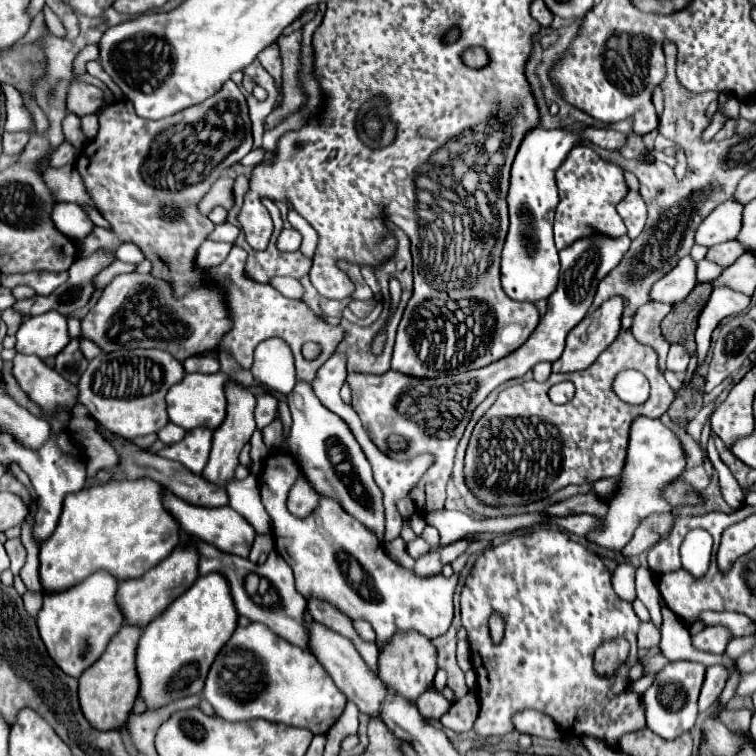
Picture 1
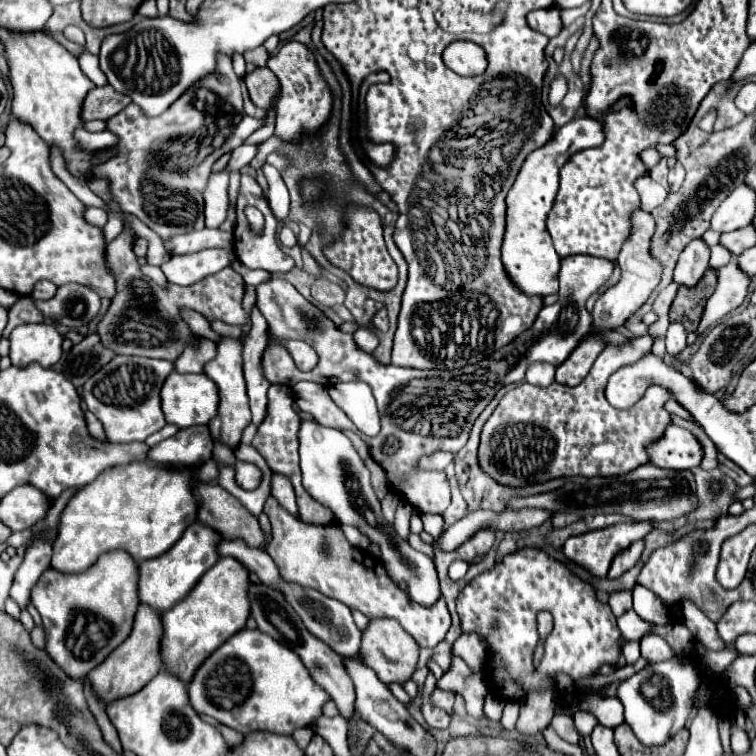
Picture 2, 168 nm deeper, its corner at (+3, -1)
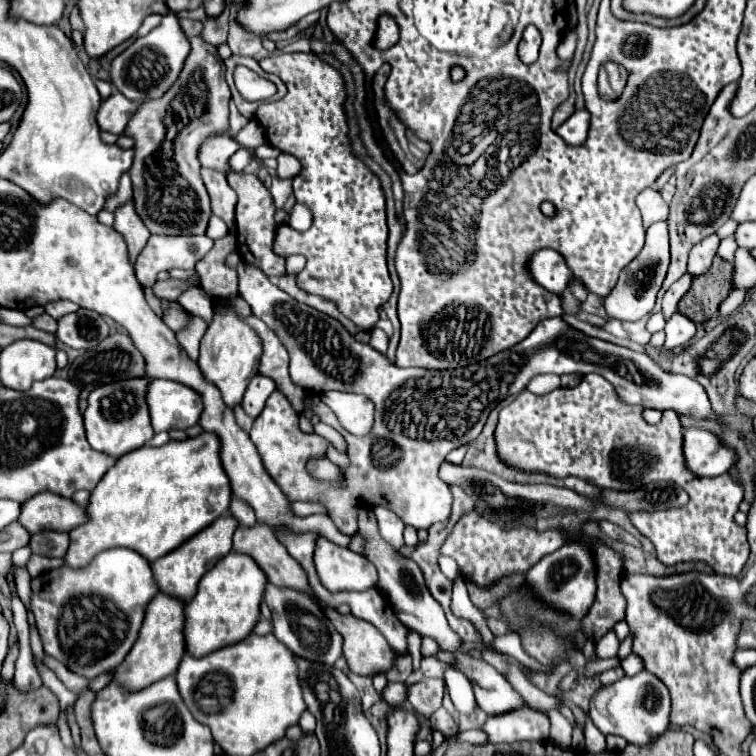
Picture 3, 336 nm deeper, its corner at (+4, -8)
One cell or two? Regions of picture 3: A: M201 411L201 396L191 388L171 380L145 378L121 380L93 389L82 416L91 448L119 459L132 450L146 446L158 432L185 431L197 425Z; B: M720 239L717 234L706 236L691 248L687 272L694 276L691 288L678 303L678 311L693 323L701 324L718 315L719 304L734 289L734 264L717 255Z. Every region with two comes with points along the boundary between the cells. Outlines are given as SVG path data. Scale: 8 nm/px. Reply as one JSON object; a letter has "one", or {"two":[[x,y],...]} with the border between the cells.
{"A":{"two":[[149,379],[145,384],[144,400],[145,406],[148,409],[150,425],[156,432]]},"B":{"two":[[716,254],[708,269],[694,277]]}}

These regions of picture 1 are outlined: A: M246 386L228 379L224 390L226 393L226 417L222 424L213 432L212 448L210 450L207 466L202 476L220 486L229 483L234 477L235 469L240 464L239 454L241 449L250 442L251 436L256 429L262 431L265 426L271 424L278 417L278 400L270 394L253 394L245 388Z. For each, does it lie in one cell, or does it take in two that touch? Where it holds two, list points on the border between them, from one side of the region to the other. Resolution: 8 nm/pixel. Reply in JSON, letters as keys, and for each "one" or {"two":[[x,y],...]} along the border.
{"A":{"two":[[254,396],[255,407],[253,417],[256,428]]}}

